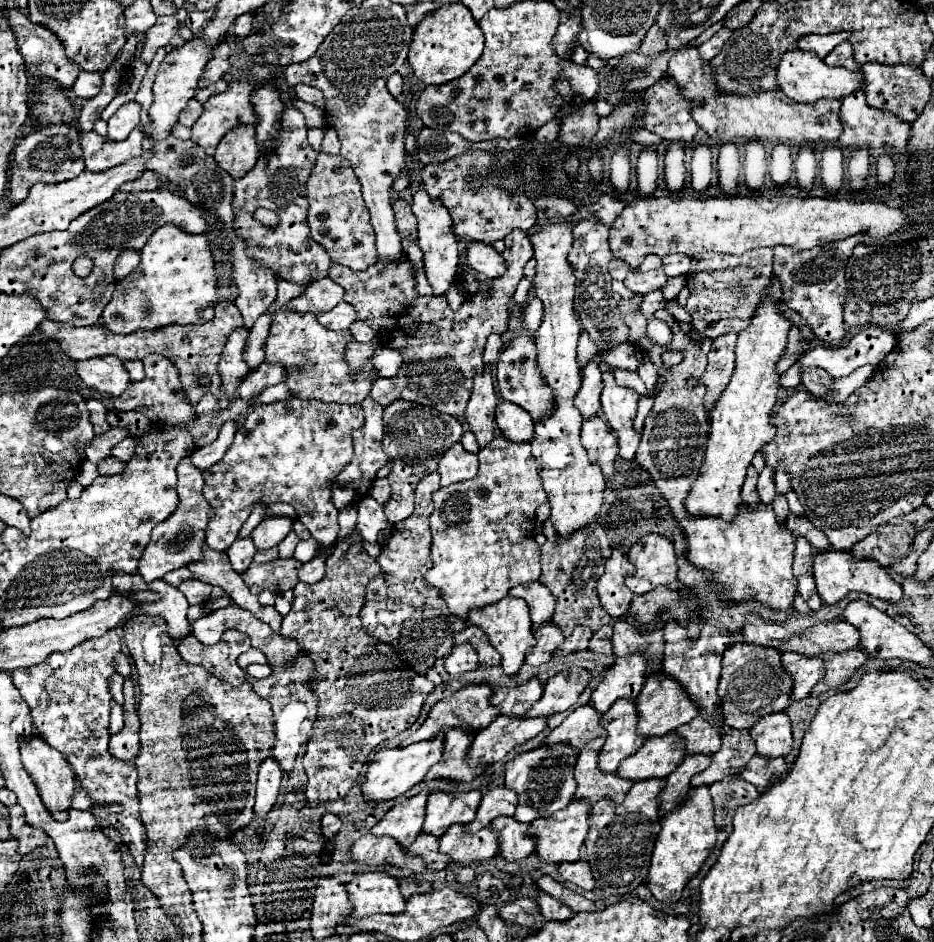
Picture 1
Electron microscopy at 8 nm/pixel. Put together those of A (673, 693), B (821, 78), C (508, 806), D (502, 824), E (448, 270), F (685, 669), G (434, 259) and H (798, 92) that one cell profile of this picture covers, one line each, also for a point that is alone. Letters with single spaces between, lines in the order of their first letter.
A
B H
C
D
E G
F

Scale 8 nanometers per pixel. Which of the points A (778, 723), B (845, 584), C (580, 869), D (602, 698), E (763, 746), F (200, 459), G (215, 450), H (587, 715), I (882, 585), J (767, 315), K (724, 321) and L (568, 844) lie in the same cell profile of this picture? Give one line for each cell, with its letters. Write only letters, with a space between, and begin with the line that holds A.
A E
B I
C
D
F G
H
J
K
L

